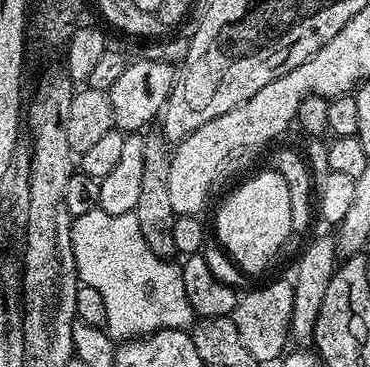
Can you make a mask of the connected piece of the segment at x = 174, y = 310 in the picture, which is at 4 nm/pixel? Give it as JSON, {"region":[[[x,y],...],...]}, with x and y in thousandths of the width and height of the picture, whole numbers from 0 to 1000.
{"region":[[[257,569],[224,586],[197,589],[189,610],[189,684],[195,698],[200,695],[200,728],[222,757],[219,768],[259,787],[259,798],[281,809],[284,899],[300,926],[349,929],[400,913],[408,902],[441,902],[468,891],[503,896],[527,877],[530,861],[508,820],[508,798],[497,798],[484,719],[438,706],[422,689],[411,689],[411,678],[400,678],[400,657],[389,657],[373,594],[362,583],[305,586]]]}

